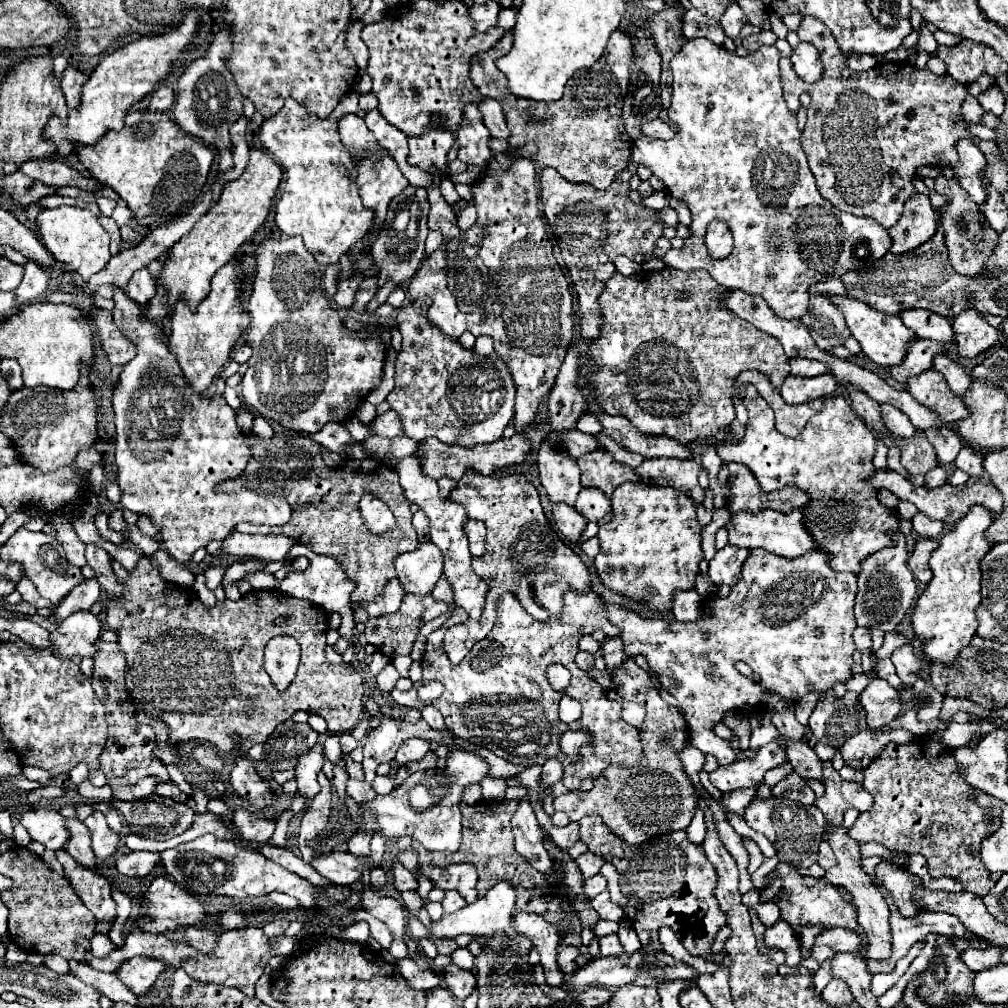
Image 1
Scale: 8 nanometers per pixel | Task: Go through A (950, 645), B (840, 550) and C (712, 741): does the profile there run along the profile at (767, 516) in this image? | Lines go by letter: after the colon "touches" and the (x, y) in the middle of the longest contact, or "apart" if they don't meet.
A: apart
B: touches (809, 529)
C: touches (781, 555)

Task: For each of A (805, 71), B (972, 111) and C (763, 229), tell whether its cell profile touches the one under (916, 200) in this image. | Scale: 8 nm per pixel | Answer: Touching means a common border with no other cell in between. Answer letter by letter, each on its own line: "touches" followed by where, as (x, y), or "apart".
A: apart
B: apart
C: touches (891, 238)

